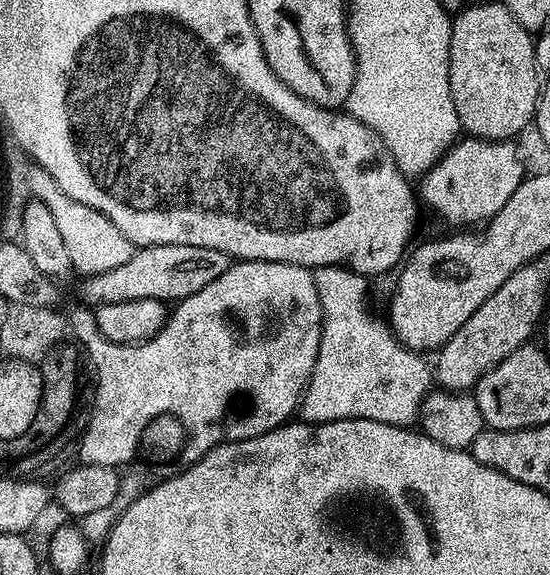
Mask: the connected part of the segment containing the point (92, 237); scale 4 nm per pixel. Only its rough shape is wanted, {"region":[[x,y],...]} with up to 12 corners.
{"region":[[37,164],[29,171],[34,200],[65,239],[71,268],[113,271],[134,255],[104,213],[57,187]]}

